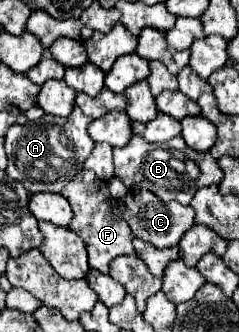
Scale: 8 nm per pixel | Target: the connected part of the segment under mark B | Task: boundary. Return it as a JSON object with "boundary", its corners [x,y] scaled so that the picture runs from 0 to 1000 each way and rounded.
{"boundary":[[[552,410],[519,446],[477,452],[485,536],[502,536],[536,572],[628,572],[669,602],[745,602],[795,614],[803,584],[854,560],[921,554],[921,506],[879,458],[820,458],[778,440],[762,410],[736,410],[686,434],[603,428],[586,410]]]}

